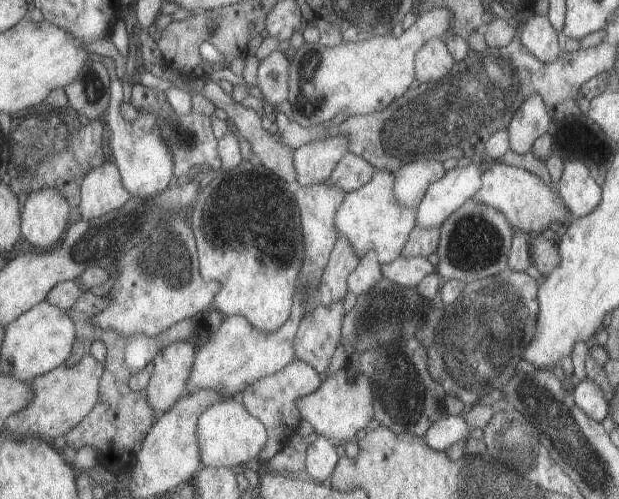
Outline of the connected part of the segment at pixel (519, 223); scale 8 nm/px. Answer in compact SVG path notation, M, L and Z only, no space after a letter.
M493 164L493 168L483 174L483 186L473 198L481 200L487 206L499 208L499 212L503 212L503 216L513 224L515 230L531 232L533 236L547 230L549 224L557 222L567 226L575 218L575 214L567 208L567 204L563 202L561 194L553 184L547 184L543 178L527 170L505 164Z

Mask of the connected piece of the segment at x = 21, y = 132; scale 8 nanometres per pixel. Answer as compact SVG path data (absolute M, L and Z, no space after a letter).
M41 102L39 106L31 106L15 116L13 122L13 160L11 160L11 186L27 196L47 188L57 186L65 196L69 196L71 204L79 210L83 202L83 182L89 170L101 168L109 160L109 148L105 148L105 130L109 124L105 118L89 118L83 122L79 112L73 108L53 108L49 102Z

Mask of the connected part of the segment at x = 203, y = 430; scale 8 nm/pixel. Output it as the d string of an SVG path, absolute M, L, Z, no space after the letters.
M241 400L217 404L209 412L205 412L205 416L201 418L199 436L207 468L233 468L239 464L247 464L259 458L271 440L267 424L259 420L253 412L249 412L249 408Z

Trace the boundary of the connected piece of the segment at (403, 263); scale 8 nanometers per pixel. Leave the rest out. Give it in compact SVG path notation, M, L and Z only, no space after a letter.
M399 256L389 264L381 264L381 272L395 284L401 284L405 288L417 288L427 274L435 272L435 266L425 256Z

